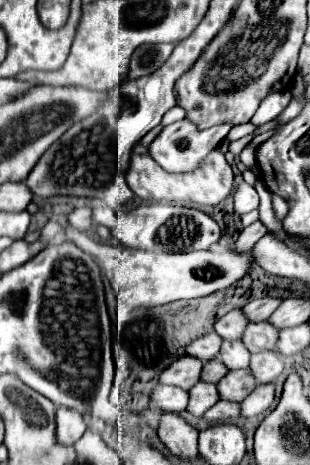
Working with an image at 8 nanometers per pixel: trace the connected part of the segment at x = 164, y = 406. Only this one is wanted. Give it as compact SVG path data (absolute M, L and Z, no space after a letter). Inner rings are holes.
M154 386L150 392L150 404L160 412L184 412L188 404L188 392L174 386Z

